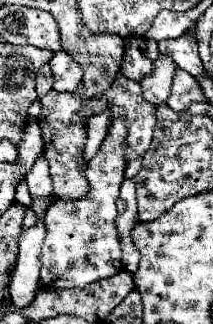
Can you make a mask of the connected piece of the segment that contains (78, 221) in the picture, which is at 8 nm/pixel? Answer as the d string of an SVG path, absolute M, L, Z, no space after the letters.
M119 117L113 121L113 131L103 141L99 153L87 163L85 174L89 182L89 193L79 201L55 201L47 209L44 218L47 234L41 252L41 283L46 288L82 289L87 284L121 271L121 245L119 245L119 233L115 227L115 215L117 215L115 201L119 199L120 187L127 167L125 155L123 155L123 149L125 149L123 143L125 143L125 121Z

